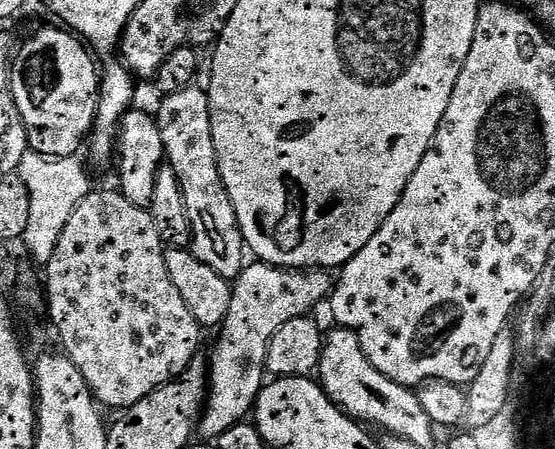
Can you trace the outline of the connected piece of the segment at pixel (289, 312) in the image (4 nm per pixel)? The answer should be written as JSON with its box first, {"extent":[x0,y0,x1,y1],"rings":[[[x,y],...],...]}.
{"extent":[229,260,335,362],"rings":[[[260,260],[248,265],[236,279],[233,291],[233,308],[229,314],[230,321],[241,320],[247,322],[247,344],[249,358],[253,362],[261,362],[265,358],[265,349],[269,341],[276,339],[288,322],[297,318],[304,318],[310,313],[316,302],[321,302],[330,297],[335,282],[325,272],[298,272],[286,270],[280,266],[271,266]]]}

